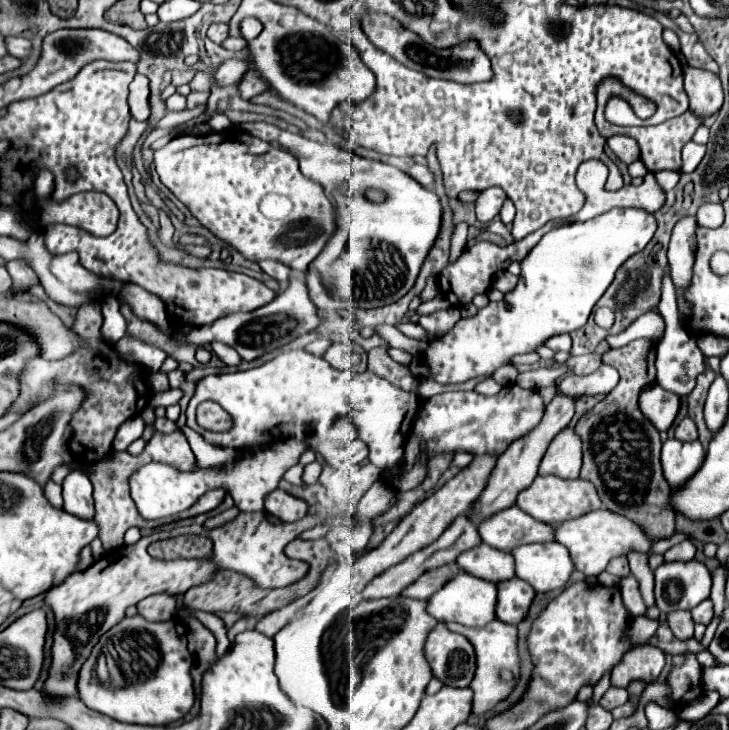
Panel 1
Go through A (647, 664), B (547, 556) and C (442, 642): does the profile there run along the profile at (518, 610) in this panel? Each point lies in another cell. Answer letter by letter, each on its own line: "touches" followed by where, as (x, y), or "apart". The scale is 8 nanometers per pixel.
A: apart
B: touches (527, 583)
C: apart

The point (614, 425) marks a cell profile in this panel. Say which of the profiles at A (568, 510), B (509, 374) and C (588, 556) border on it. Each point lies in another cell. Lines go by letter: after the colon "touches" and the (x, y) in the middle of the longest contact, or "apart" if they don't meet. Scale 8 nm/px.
A: touches (595, 487)
B: apart
C: touches (630, 519)

